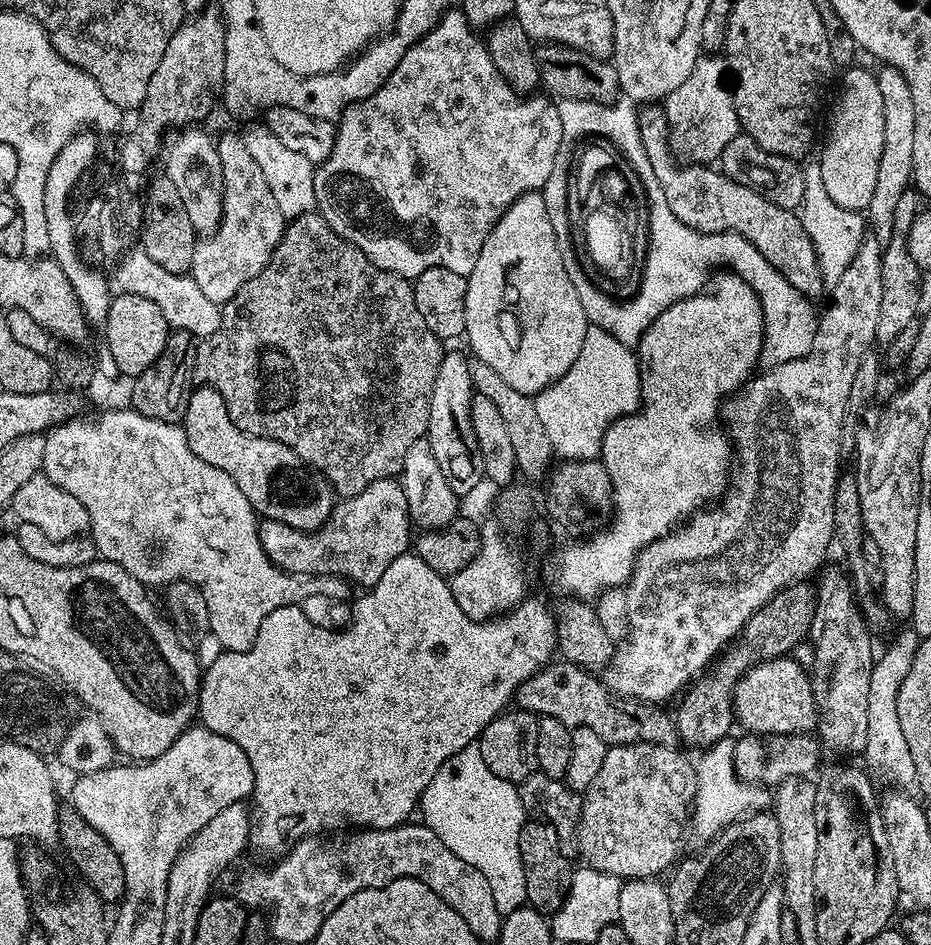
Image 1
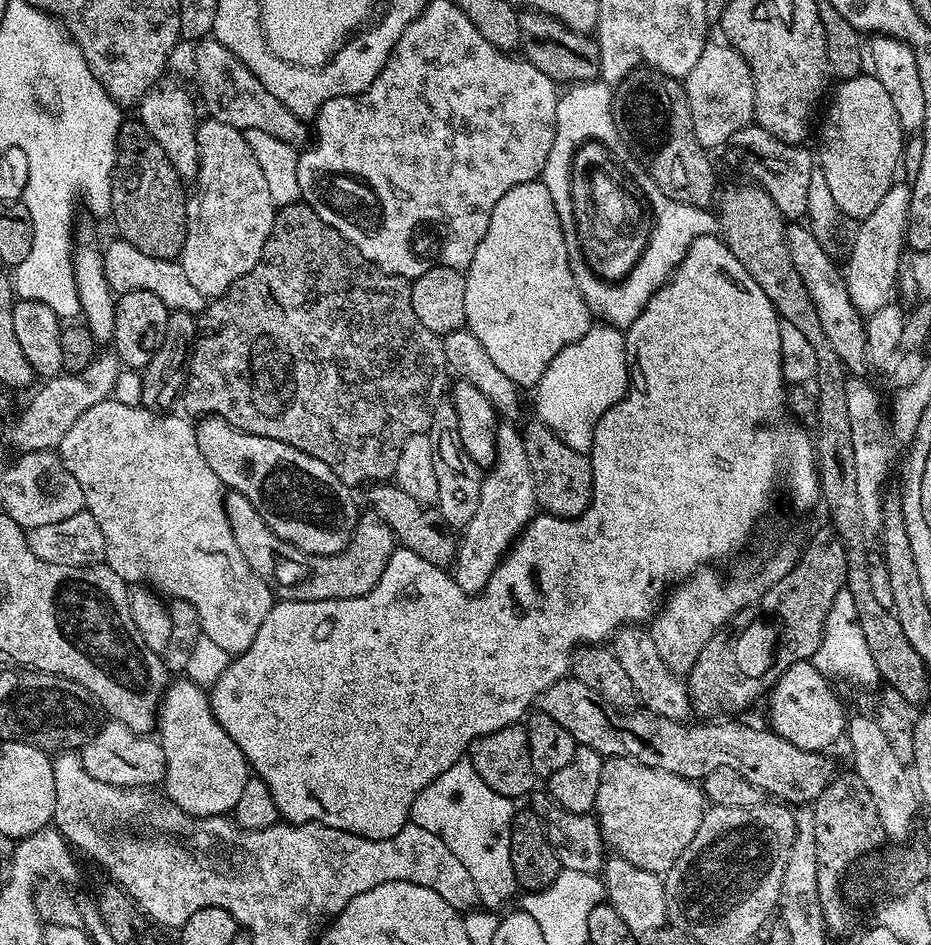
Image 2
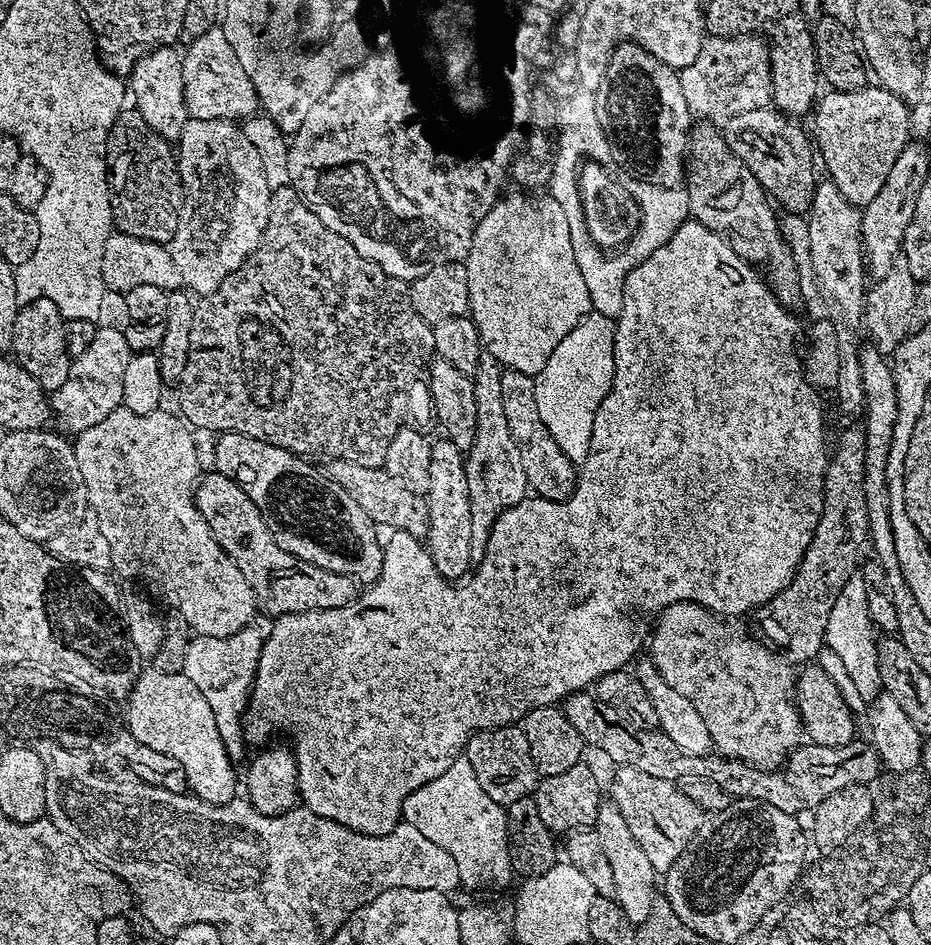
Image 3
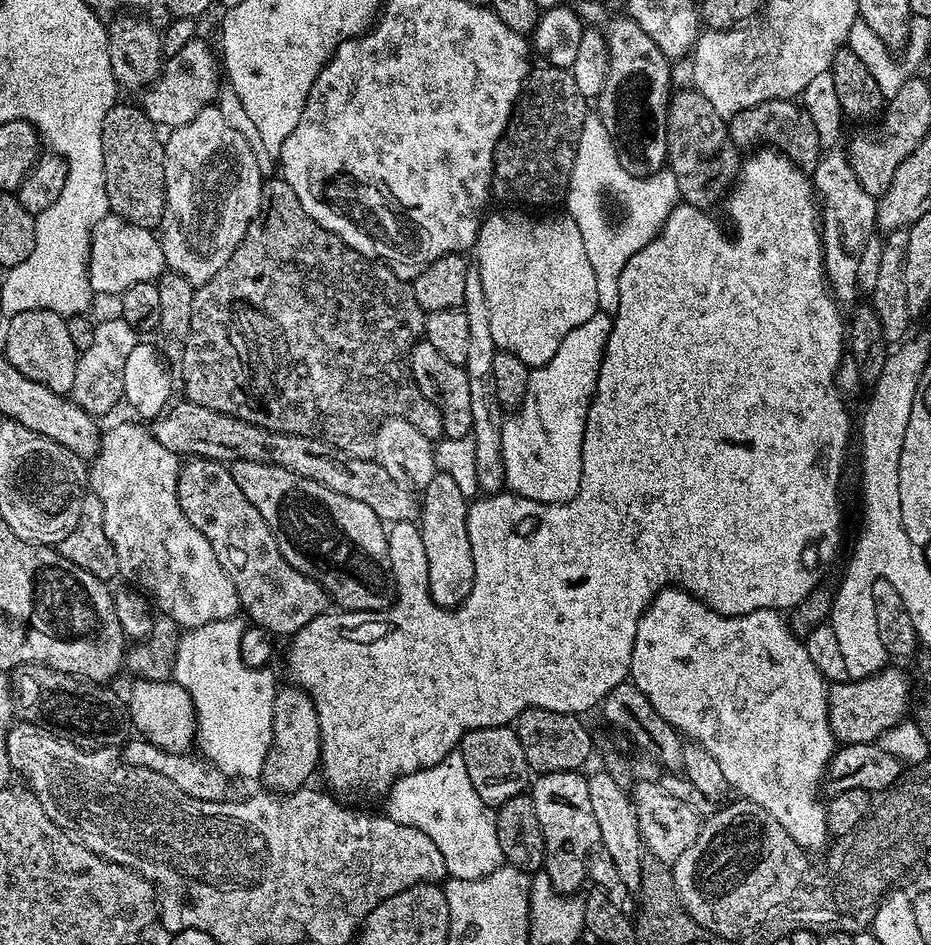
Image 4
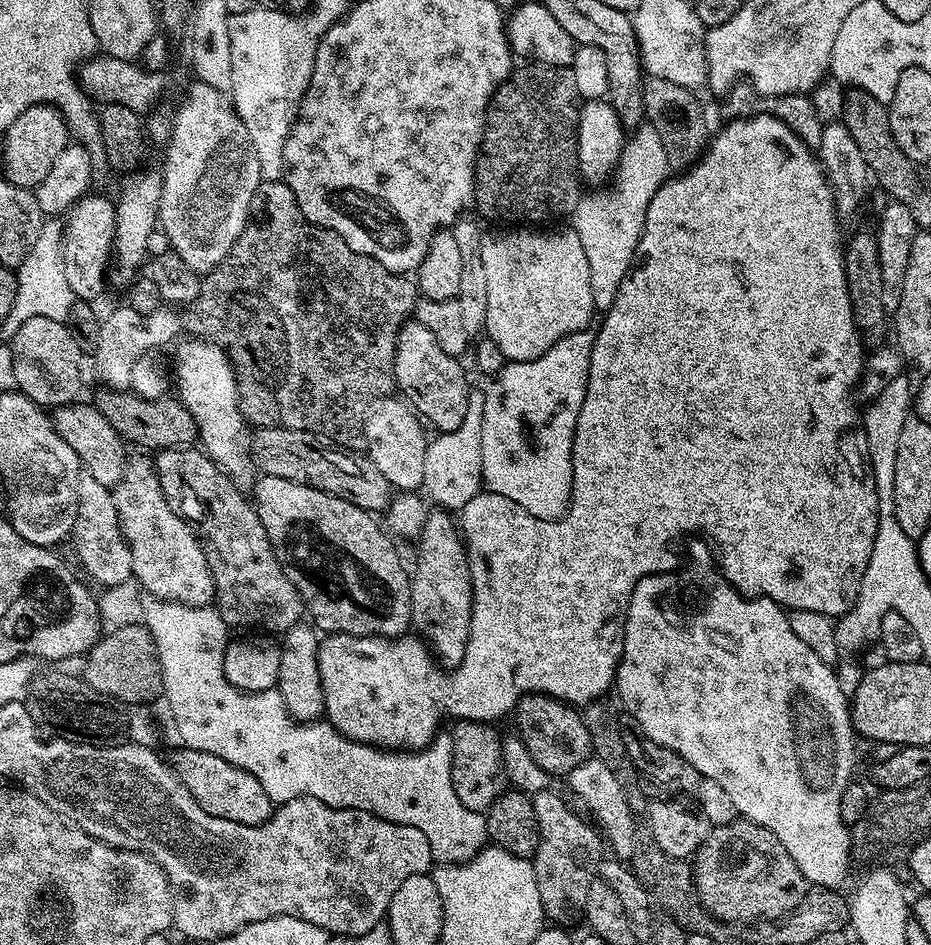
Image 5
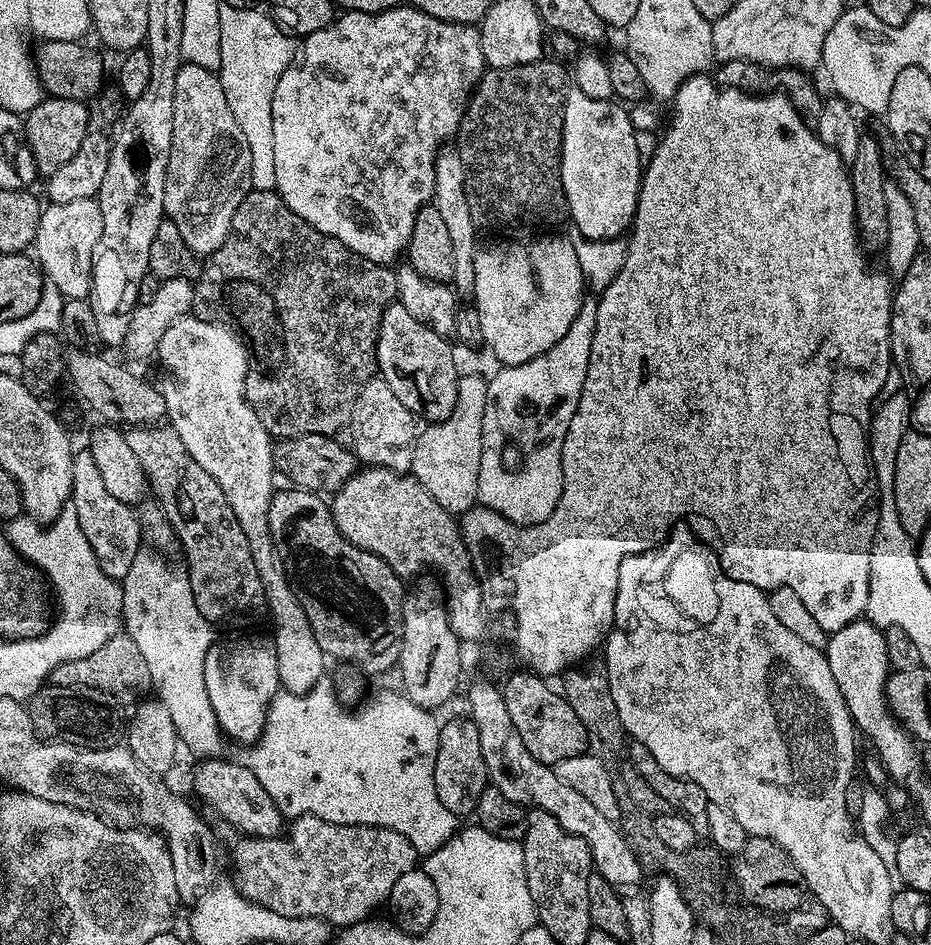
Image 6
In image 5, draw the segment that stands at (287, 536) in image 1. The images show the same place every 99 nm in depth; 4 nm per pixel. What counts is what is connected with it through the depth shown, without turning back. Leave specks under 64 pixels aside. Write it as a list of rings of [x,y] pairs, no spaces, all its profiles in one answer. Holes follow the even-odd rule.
[[[199,447],[159,449],[155,453],[154,463],[158,482],[162,486],[162,494],[170,510],[174,510],[174,514],[178,514],[187,524],[191,524],[192,531],[204,548],[214,578],[216,587],[214,604],[220,617],[230,626],[236,627],[237,624],[238,627],[244,628],[247,624],[261,624],[264,627],[261,629],[272,634],[287,632],[305,615],[304,600],[290,582],[290,578],[286,578],[284,568],[274,554],[270,538],[258,518],[251,499],[245,493],[243,496],[240,493],[243,491]]]

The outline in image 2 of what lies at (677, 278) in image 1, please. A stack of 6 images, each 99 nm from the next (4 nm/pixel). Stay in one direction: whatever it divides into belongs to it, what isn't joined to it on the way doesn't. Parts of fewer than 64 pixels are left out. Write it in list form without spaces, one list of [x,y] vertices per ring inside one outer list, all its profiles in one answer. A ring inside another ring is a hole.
[[[603,82],[574,84],[559,93],[555,108],[554,146],[550,146],[550,158],[546,158],[546,166],[542,179],[546,190],[550,190],[550,198],[554,202],[554,211],[558,213],[558,226],[562,226],[562,238],[566,238],[566,258],[570,262],[570,274],[574,274],[574,282],[578,282],[578,290],[586,302],[588,311],[593,317],[607,322],[614,328],[627,330],[638,318],[646,302],[663,284],[668,283],[673,272],[680,267],[688,248],[696,238],[711,231],[715,223],[715,215],[709,209],[692,207],[680,203],[676,199],[663,194],[651,175],[643,173],[637,184],[643,192],[652,221],[652,235],[648,237],[648,245],[638,262],[630,270],[630,274],[619,282],[601,280],[588,269],[584,255],[574,235],[572,223],[572,157],[581,144],[592,142],[615,141],[616,123],[612,117],[613,89]]]

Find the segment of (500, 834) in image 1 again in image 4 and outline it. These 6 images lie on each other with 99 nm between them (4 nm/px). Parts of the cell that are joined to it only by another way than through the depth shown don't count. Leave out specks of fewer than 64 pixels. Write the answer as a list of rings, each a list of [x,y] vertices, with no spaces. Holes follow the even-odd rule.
[[[459,750],[426,770],[403,776],[388,789],[386,799],[386,814],[391,820],[422,830],[422,834],[438,846],[451,879],[486,878],[486,874],[498,870],[505,863],[502,846],[498,846],[493,805],[478,798],[478,790],[474,790],[474,782],[470,782],[470,773],[466,771],[466,758],[462,758]]]

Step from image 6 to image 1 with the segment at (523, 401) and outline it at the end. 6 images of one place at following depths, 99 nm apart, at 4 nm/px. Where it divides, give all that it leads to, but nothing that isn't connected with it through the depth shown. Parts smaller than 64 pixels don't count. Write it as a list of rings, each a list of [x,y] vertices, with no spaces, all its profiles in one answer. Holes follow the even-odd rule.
[[[588,327],[582,350],[574,366],[535,397],[538,418],[550,437],[553,453],[561,461],[594,460],[600,455],[604,435],[616,420],[631,415],[640,407],[640,362],[629,345],[618,342],[614,334]]]

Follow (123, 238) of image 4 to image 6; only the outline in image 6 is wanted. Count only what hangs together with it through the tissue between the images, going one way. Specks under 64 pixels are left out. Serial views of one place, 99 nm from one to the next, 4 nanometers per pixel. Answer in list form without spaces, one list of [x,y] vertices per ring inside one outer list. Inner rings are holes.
[[[82,198],[78,202],[49,203],[41,211],[34,241],[34,256],[44,276],[64,295],[65,300],[87,300],[88,293],[92,291],[92,251],[98,246],[101,234],[102,210],[99,199]]]

